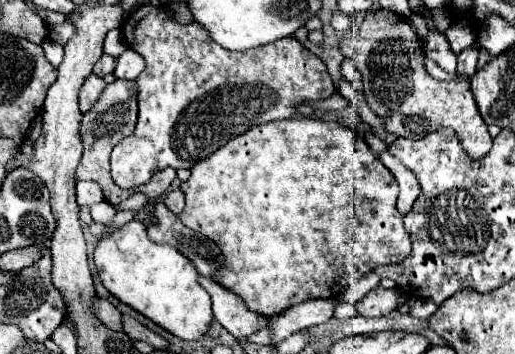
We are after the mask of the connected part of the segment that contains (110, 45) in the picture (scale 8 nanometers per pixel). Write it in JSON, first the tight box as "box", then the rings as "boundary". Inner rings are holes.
{"box":[104,30,126,58],"boundary":[[[110,30],[108,36],[106,36],[106,42],[104,42],[104,54],[110,54],[114,58],[118,58],[124,50],[126,50],[126,40],[122,36],[120,30]]]}

